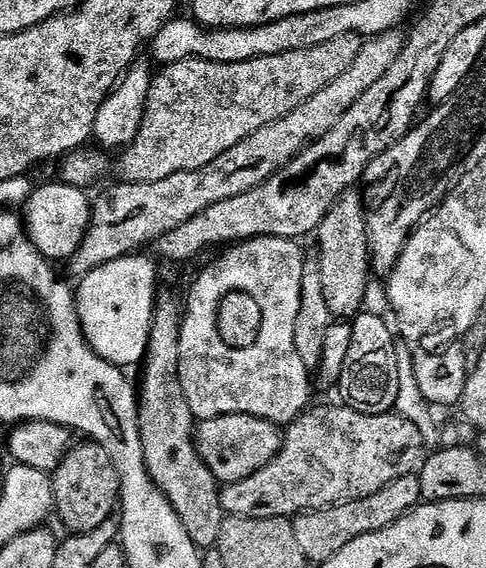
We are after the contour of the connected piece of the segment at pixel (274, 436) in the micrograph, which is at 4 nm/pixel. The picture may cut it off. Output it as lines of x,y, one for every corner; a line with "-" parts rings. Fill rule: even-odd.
237,412
202,420
196,428
196,447
200,458
210,467
219,485
237,486
244,482
244,478
252,478
252,474
268,466
268,462
280,454
283,437
283,429
270,420

